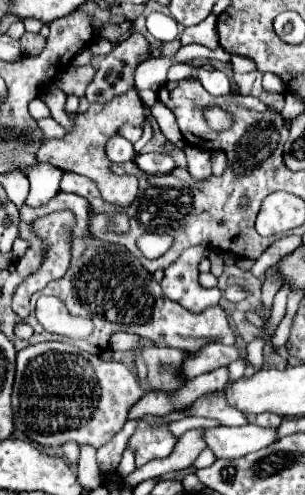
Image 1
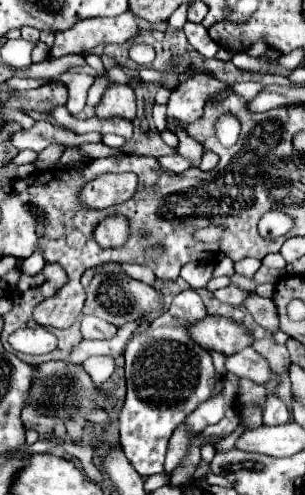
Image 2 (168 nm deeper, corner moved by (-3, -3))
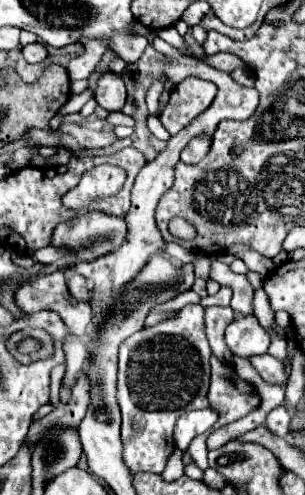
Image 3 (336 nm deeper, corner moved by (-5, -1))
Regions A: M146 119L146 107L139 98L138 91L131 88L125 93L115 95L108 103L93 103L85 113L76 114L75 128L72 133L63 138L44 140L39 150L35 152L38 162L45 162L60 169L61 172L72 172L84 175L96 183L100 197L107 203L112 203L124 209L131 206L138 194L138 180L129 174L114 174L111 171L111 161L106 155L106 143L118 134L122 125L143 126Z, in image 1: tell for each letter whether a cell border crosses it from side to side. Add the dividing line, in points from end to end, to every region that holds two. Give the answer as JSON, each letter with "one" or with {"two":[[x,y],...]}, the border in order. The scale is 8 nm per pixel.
{"A":"one"}

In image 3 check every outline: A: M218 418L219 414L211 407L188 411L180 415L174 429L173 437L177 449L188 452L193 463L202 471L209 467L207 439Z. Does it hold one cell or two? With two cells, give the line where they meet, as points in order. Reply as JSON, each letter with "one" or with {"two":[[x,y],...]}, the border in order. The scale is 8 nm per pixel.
{"A":{"two":[[209,432],[199,433],[189,443],[186,450]]}}

